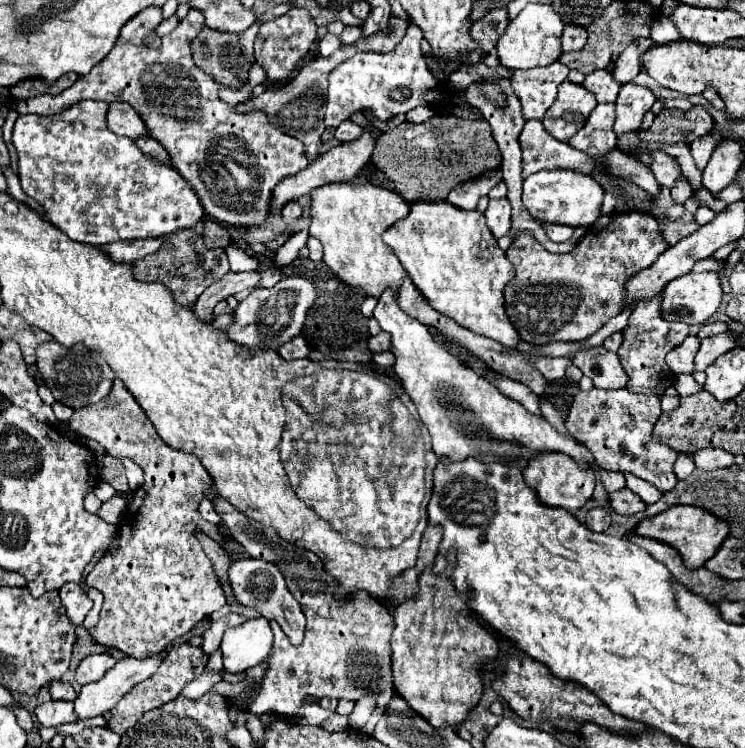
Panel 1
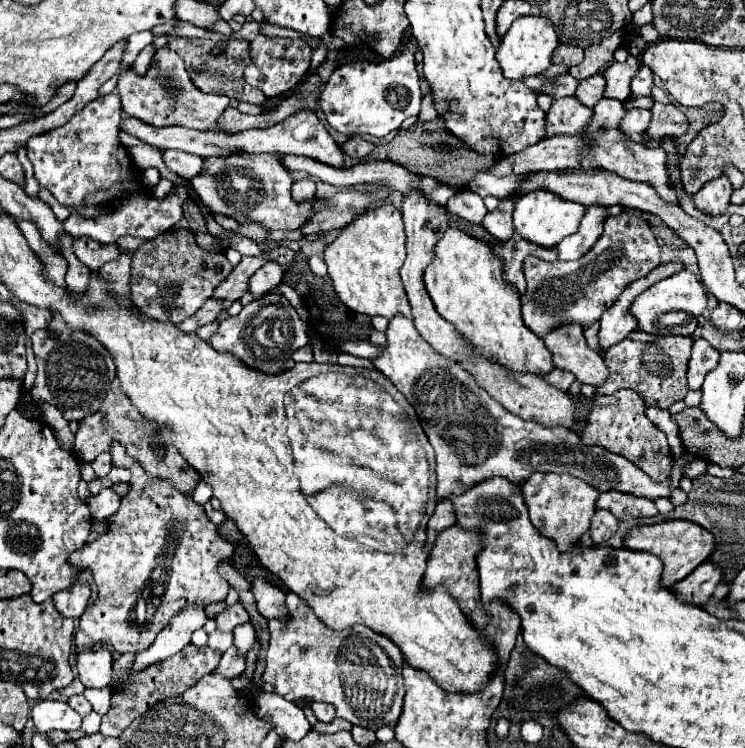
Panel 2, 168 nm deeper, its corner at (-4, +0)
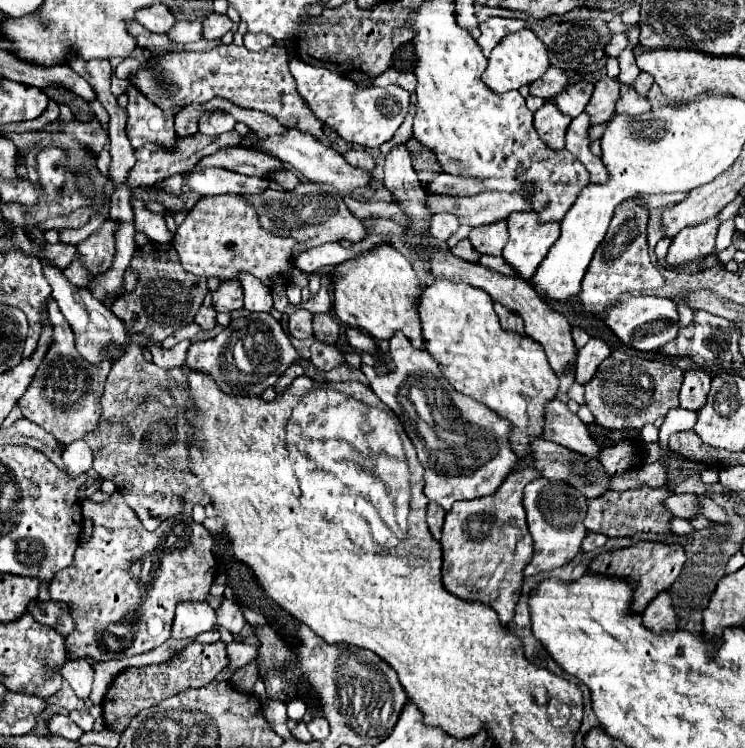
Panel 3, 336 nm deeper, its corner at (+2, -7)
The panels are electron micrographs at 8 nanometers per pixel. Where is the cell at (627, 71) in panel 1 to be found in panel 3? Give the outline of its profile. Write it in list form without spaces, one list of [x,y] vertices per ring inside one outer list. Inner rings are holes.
[[[603,76],[595,84],[595,92],[585,108],[585,112],[591,116],[591,124],[607,122],[615,114],[617,100],[619,100],[619,80]]]

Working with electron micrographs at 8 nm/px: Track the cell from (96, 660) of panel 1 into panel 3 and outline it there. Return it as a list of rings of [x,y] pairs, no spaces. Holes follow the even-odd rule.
[[[85,658],[67,660],[65,666],[61,668],[61,674],[63,674],[63,678],[71,684],[71,688],[75,690],[75,694],[77,694],[81,700],[87,700],[87,698],[89,698],[91,688],[93,688],[95,670],[93,670],[93,666],[91,666]]]

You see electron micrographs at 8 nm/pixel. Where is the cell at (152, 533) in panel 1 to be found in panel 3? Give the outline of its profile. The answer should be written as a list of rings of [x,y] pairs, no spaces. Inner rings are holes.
[[[115,496],[101,504],[85,500],[83,516],[93,520],[93,536],[77,548],[73,562],[57,572],[49,584],[51,600],[69,604],[75,620],[75,630],[67,636],[67,658],[93,656],[97,662],[103,662],[143,654],[161,646],[169,638],[175,606],[179,602],[205,602],[209,596],[217,572],[211,534],[203,524],[177,518],[169,518],[157,530],[149,532],[127,502]]]

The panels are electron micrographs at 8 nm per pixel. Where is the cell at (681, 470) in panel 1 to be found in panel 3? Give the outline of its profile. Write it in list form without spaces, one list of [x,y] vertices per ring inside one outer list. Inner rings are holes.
[[[699,495],[697,496],[697,500],[699,503],[700,515],[719,524],[729,526],[729,520],[725,512],[712,499],[707,496]]]

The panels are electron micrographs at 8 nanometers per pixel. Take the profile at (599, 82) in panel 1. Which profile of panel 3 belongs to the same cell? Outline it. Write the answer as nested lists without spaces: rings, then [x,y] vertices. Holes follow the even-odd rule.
[[[579,80],[571,84],[567,90],[563,90],[561,94],[557,94],[555,104],[563,114],[575,118],[585,110],[587,102],[591,100],[591,94],[593,94],[593,84],[587,80]]]

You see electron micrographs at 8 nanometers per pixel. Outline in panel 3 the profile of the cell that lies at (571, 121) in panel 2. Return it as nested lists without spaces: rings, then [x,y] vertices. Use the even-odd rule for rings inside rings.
[[[547,102],[543,108],[539,108],[535,112],[535,130],[543,136],[543,140],[555,148],[561,150],[565,148],[565,132],[567,126],[571,124],[571,116],[563,114],[557,110],[557,106],[553,102]]]

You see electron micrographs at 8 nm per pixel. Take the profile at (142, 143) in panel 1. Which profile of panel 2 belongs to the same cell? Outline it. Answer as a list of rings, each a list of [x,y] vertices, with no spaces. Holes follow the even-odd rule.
[[[177,149],[165,151],[163,153],[163,161],[173,173],[177,173],[179,177],[183,177],[187,181],[205,171],[205,159],[203,157],[191,155],[191,153],[183,153],[183,151],[177,151]]]

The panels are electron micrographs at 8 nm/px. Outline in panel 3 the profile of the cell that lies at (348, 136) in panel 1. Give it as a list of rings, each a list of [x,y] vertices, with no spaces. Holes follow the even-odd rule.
[[[349,150],[349,152],[345,152],[343,158],[345,158],[349,164],[353,164],[355,168],[361,168],[361,170],[367,170],[367,172],[371,172],[373,166],[375,166],[375,160],[373,160],[371,154],[365,152],[365,150]]]

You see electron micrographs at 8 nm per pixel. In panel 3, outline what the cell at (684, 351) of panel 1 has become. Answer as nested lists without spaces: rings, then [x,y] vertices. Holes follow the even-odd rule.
[[[691,368],[685,372],[685,380],[681,386],[681,408],[687,410],[699,410],[705,404],[705,396],[709,392],[711,374],[703,368]]]

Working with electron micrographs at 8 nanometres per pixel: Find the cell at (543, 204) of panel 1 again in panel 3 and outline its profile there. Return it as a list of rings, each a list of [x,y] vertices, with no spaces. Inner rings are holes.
[[[513,212],[507,218],[507,226],[509,242],[503,258],[521,278],[529,280],[557,242],[561,222],[539,222],[535,212]]]

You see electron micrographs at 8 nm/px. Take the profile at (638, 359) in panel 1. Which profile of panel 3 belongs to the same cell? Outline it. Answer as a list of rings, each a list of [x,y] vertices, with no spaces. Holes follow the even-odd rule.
[[[617,350],[601,362],[595,376],[585,384],[585,400],[597,424],[611,430],[641,430],[645,424],[665,416],[667,410],[679,408],[681,382],[681,368],[661,360],[647,360]]]

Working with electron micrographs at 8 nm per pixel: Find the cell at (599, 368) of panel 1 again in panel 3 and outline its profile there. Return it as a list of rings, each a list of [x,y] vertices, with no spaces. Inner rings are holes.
[[[429,248],[429,252],[433,254],[433,260],[431,260],[431,272],[435,276],[445,276],[445,278],[451,278],[451,280],[461,280],[461,282],[469,282],[481,290],[487,290],[491,294],[493,300],[509,306],[509,308],[515,308],[515,312],[523,318],[525,322],[525,334],[531,336],[535,342],[539,342],[543,348],[545,348],[545,354],[549,358],[549,364],[551,368],[555,370],[557,376],[565,376],[567,370],[571,366],[575,366],[575,360],[577,360],[577,346],[573,342],[573,336],[571,336],[571,324],[567,322],[567,318],[555,310],[551,310],[535,292],[533,288],[521,280],[519,276],[503,276],[495,270],[489,270],[485,266],[479,266],[479,264],[469,264],[457,256],[453,256],[451,252],[435,252],[433,248]]]

